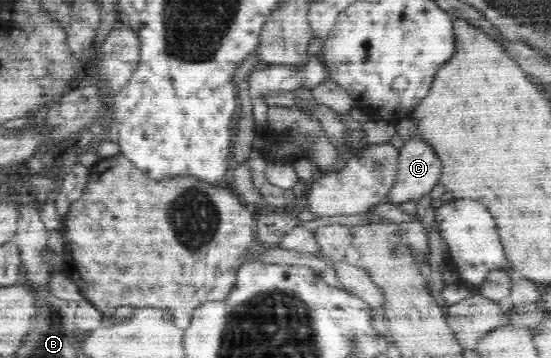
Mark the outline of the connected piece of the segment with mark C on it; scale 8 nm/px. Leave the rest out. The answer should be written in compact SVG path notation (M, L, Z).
M417 135L400 148L395 185L387 194L386 201L399 206L407 200L419 200L440 183L441 174L440 157Z

